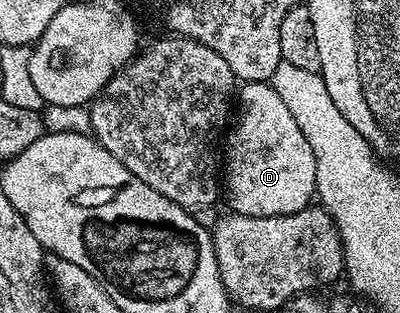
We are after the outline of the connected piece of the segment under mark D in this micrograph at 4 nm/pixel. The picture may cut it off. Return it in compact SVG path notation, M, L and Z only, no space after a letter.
M268 82L245 83L238 92L238 112L239 108L240 117L238 117L237 120L235 117L234 123L227 133L226 143L222 148L222 188L226 193L226 200L228 196L229 205L227 207L231 209L231 211L242 214L243 216L292 216L298 210L309 207L316 196L314 150L310 150L310 142L306 142L306 134L302 134L302 130L298 130L298 122L294 122L294 117L290 115L290 109L286 107L286 102L282 102L282 98L278 98L278 90L274 90L271 83Z

